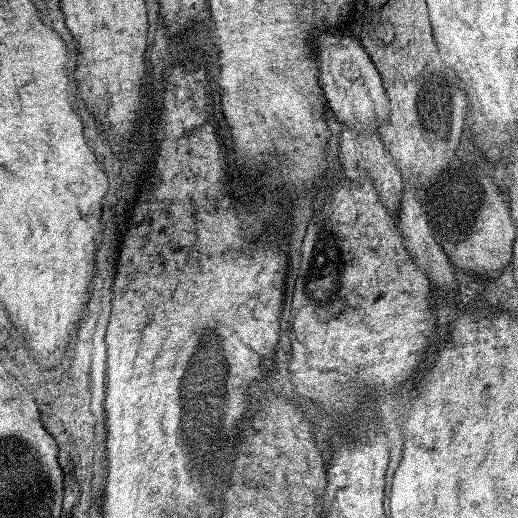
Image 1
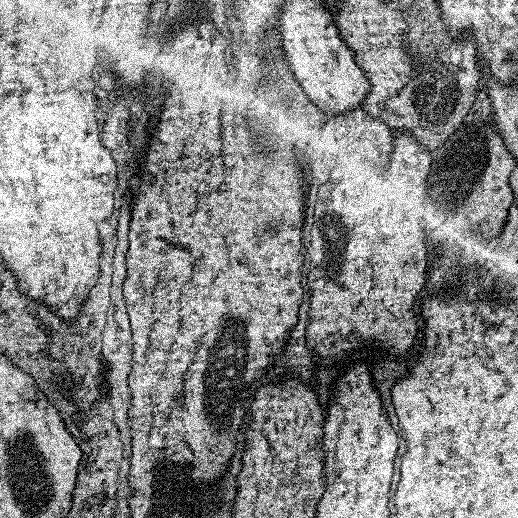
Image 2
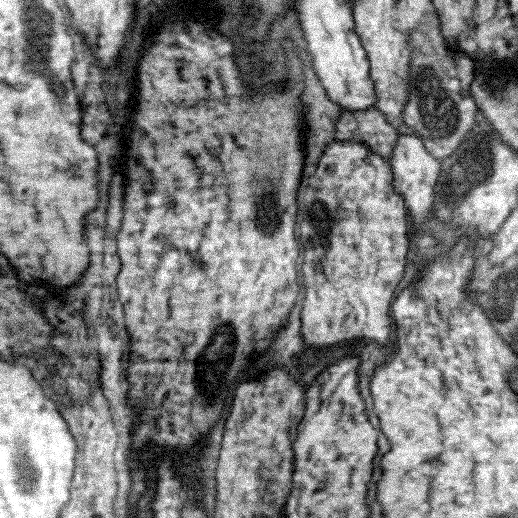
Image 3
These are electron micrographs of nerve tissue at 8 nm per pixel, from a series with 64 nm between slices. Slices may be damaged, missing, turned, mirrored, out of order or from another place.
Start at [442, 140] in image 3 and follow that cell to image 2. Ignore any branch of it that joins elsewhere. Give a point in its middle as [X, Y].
[402, 46]

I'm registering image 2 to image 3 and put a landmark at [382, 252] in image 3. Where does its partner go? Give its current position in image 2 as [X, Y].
[400, 257]

